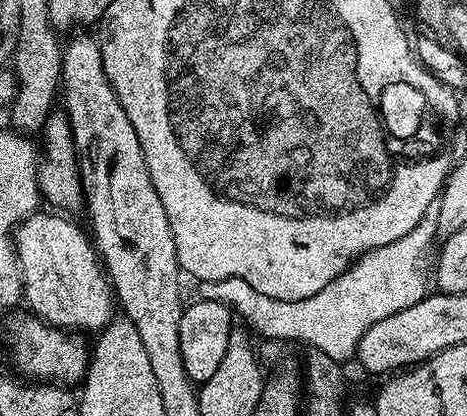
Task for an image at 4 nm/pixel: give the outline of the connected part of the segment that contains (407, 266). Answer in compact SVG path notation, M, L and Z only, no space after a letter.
M435 213L421 214L420 219L405 230L402 237L391 239L377 250L367 250L334 281L326 284L322 292L306 300L291 302L262 296L262 292L250 288L250 284L241 278L201 282L198 286L199 297L205 302L229 306L233 315L239 321L241 318L245 322L241 323L253 335L261 334L264 340L297 338L305 342L305 347L326 352L326 356L344 364L347 358L355 355L370 324L378 324L378 320L386 320L386 316L394 316L394 312L402 312L402 308L418 304L429 293L430 274L424 271L424 261L428 258L432 238L436 237Z

